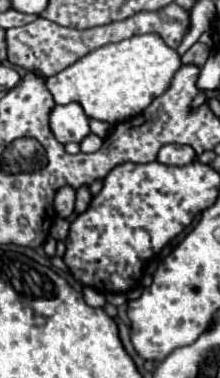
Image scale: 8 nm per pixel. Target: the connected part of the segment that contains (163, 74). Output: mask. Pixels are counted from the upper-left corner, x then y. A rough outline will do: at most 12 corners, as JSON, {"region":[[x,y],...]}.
{"region":[[157,33],[107,43],[43,79],[117,125],[163,95],[181,55]]}

